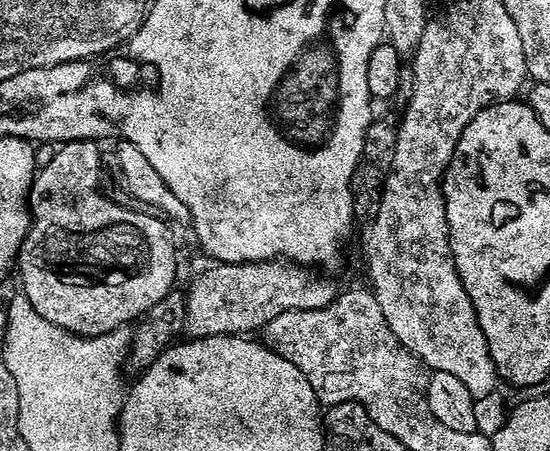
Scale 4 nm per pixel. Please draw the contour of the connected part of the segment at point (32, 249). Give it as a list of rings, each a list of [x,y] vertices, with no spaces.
[[[85,140],[83,142],[65,142],[59,147],[60,150],[48,163],[39,167],[38,173],[33,177],[32,189],[30,191],[30,225],[28,234],[20,246],[18,255],[18,271],[20,270],[20,286],[22,293],[29,298],[41,316],[50,320],[60,328],[69,330],[71,333],[81,334],[86,337],[93,337],[96,334],[105,334],[119,326],[128,326],[135,323],[141,316],[147,314],[162,296],[166,296],[174,289],[172,282],[176,278],[176,246],[172,243],[172,234],[169,223],[163,217],[152,212],[145,212],[143,209],[127,210],[127,205],[116,202],[107,193],[100,191],[102,183],[102,161],[100,162],[100,150],[95,141]]]

